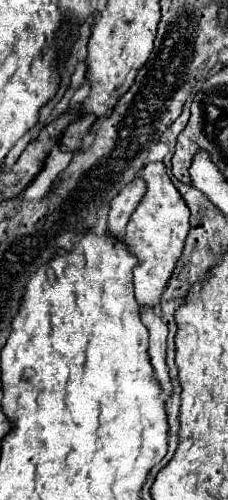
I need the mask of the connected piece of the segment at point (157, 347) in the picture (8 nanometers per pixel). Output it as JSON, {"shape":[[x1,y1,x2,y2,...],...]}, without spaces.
{"shape":[[145,309,141,313,141,319,149,331,149,357,151,357,153,369,155,369,155,377,157,377,163,393,171,395,173,385,171,385,171,377,169,377,169,367,165,363,167,325,161,321,161,317,155,317,155,309]]}

